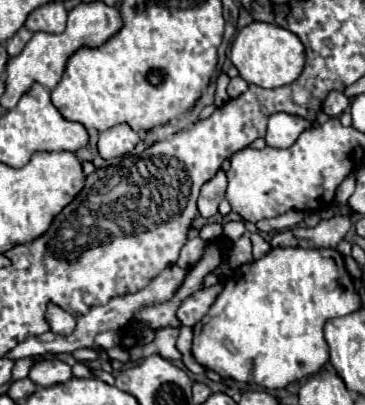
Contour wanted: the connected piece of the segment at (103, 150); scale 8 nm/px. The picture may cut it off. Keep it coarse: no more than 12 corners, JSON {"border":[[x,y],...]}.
{"border":[[127,125],[99,135],[103,159],[131,153],[139,135]]}

